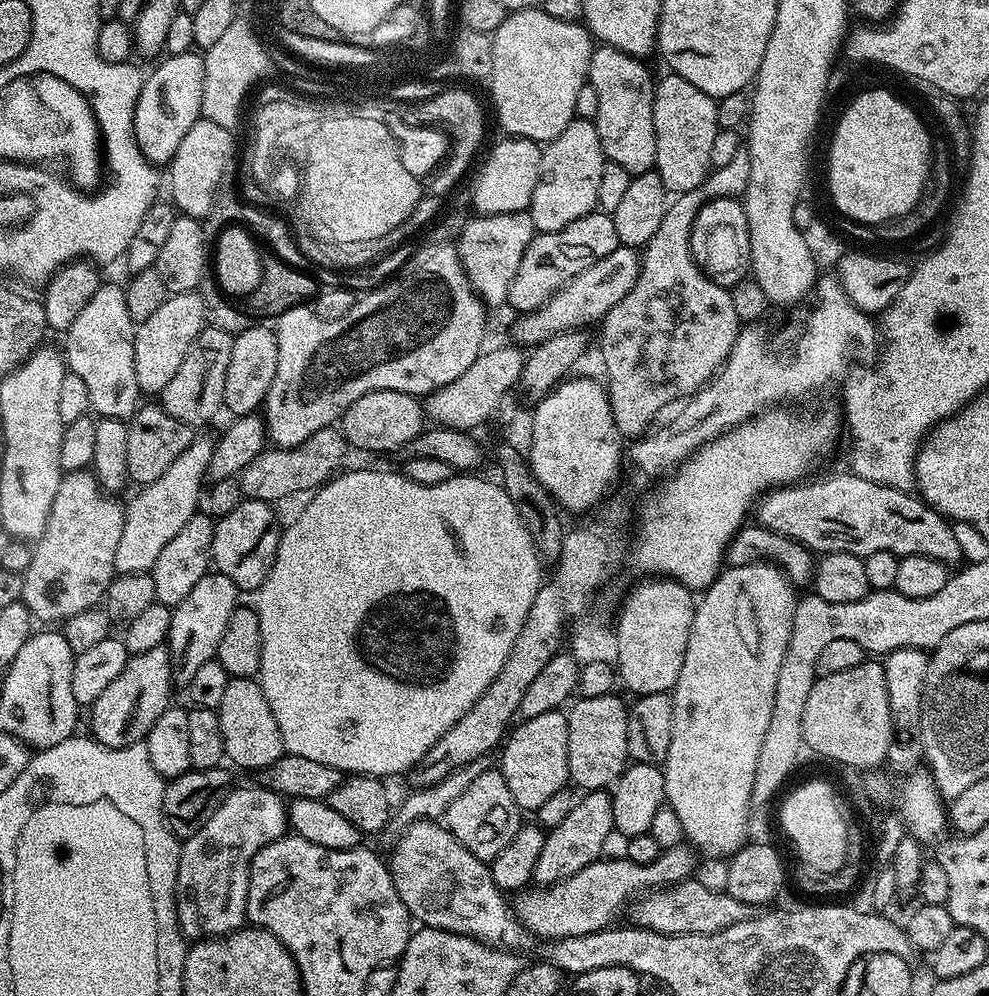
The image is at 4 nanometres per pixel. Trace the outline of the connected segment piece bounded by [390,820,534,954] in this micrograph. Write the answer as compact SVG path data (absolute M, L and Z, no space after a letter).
M415 820L409 828L400 833L392 848L390 871L392 881L398 890L398 898L406 906L413 921L426 928L441 928L447 932L457 932L463 936L472 936L492 948L502 948L510 952L521 953L534 943L532 934L516 919L513 909L506 901L505 893L494 882L491 867L485 861L474 858L456 841L443 823L434 820Z

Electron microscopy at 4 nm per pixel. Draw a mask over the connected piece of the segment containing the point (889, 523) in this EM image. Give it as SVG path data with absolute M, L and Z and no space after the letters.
M851 472L810 481L774 488L763 493L754 509L755 523L806 546L816 554L840 552L863 558L872 553L890 552L901 558L930 557L949 566L963 559L959 533L948 518L909 491L902 492L884 484L872 483Z

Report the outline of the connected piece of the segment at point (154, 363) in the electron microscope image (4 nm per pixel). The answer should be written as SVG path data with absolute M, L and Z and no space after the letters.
M199 291L171 293L146 322L136 325L134 374L138 378L141 393L158 394L170 383L170 378L174 378L190 346L194 346L198 334L205 327L206 309L204 297Z

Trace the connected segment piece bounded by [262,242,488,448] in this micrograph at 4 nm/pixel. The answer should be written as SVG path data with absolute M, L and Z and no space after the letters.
M429 243L409 258L400 276L361 295L342 318L318 318L308 306L280 313L274 324L274 335L278 338L278 374L273 375L270 394L262 405L268 439L275 447L293 448L306 442L310 434L333 427L353 402L374 390L398 390L417 398L427 397L454 382L454 378L462 378L480 357L485 347L484 331L488 328L486 305L466 278L456 244Z

